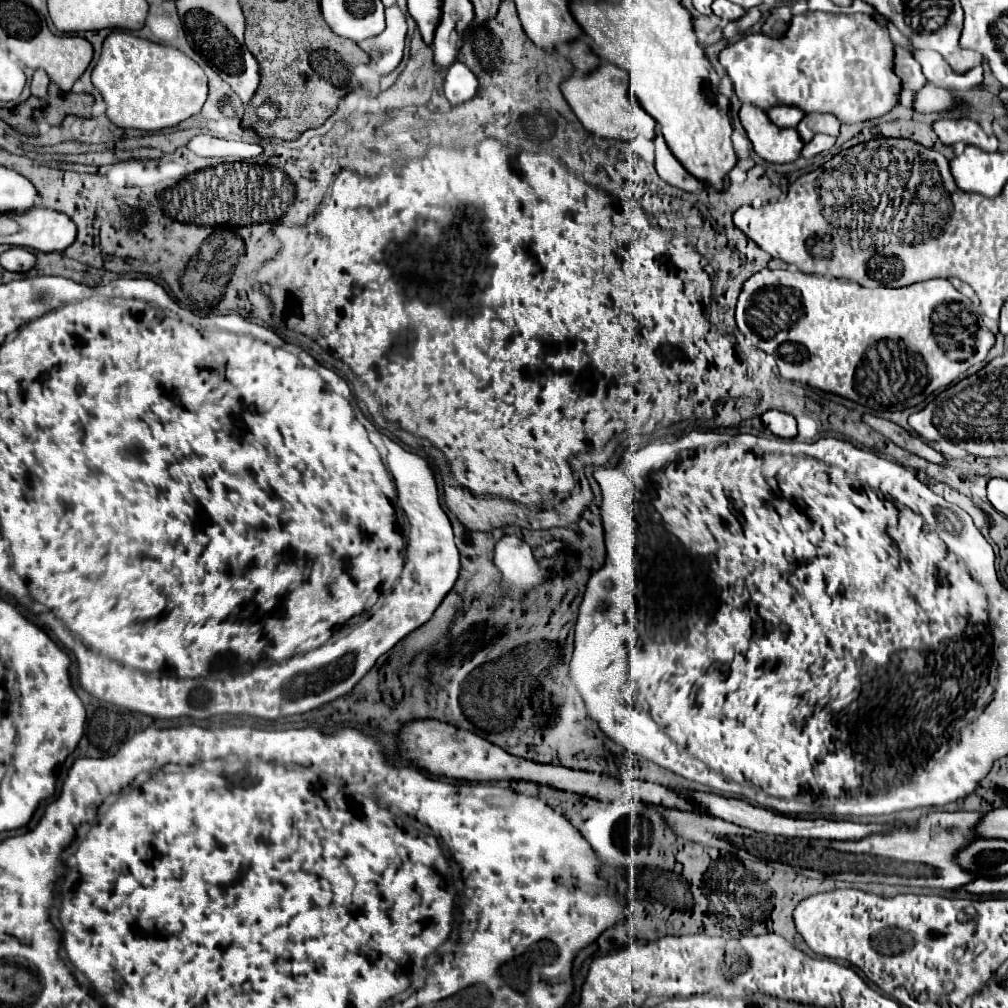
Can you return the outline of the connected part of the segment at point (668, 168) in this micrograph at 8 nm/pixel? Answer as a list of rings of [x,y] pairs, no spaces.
[[[657,130],[657,134],[655,134],[655,138],[653,138],[653,146],[655,146],[655,170],[657,170],[657,174],[659,174],[667,184],[671,184],[671,186],[675,186],[675,188],[681,188],[681,190],[685,190],[685,192],[693,192],[693,190],[705,188],[703,182],[699,182],[697,178],[693,178],[693,176],[675,160],[675,156],[673,156],[671,150],[667,148],[667,144],[665,144],[663,136],[659,134],[659,130]]]

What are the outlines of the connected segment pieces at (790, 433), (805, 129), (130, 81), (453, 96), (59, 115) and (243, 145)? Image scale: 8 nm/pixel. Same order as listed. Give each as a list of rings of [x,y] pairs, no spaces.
[[[769,410],[761,416],[763,424],[779,438],[787,438],[793,440],[797,436],[797,422],[791,414],[781,412],[781,410]]]
[[[807,114],[799,126],[797,132],[801,134],[801,140],[807,144],[813,136],[817,134],[831,134],[837,136],[839,134],[839,120],[829,116],[829,114]]]
[[[113,30],[105,38],[91,80],[107,104],[109,120],[121,128],[155,132],[177,126],[199,114],[207,98],[207,76],[195,60],[173,46],[155,44],[123,30]]]
[[[455,62],[447,74],[445,74],[445,98],[451,106],[459,106],[463,102],[469,102],[477,96],[479,80],[477,76],[463,64]]]
[[[53,82],[49,84],[47,94],[47,108],[45,108],[45,120],[51,126],[61,124],[61,120],[69,114],[89,118],[93,106],[91,94],[75,94],[75,92],[61,92]]]
[[[199,134],[189,144],[189,150],[193,150],[197,156],[205,158],[221,158],[221,156],[237,156],[237,158],[255,158],[263,152],[261,144],[249,144],[241,140],[221,140],[215,136]]]

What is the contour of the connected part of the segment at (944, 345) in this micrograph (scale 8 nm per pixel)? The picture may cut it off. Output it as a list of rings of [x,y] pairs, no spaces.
[[[763,268],[743,284],[735,322],[753,346],[777,360],[783,378],[837,394],[875,412],[905,410],[923,402],[937,388],[951,384],[969,366],[983,362],[995,344],[995,334],[975,316],[971,300],[959,294],[949,280],[925,280],[903,288],[871,290],[853,282]]]

